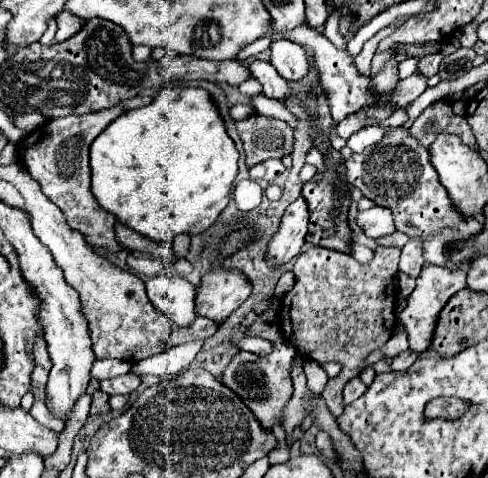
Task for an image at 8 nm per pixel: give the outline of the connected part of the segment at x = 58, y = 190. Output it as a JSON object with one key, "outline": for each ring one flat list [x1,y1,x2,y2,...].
{"outline":[[122,106,104,108,98,112,82,114,82,116,66,116,66,118,52,118,40,130,30,132,18,144,18,158,22,166,30,172,30,176,42,186,42,192,64,212,68,226,84,234,86,242,92,248,102,248,108,252,124,250,124,246,116,240,114,232,114,216,106,214,94,202,90,194,90,166,88,166,88,150,94,138,108,128,112,120,116,120,126,110]]}

